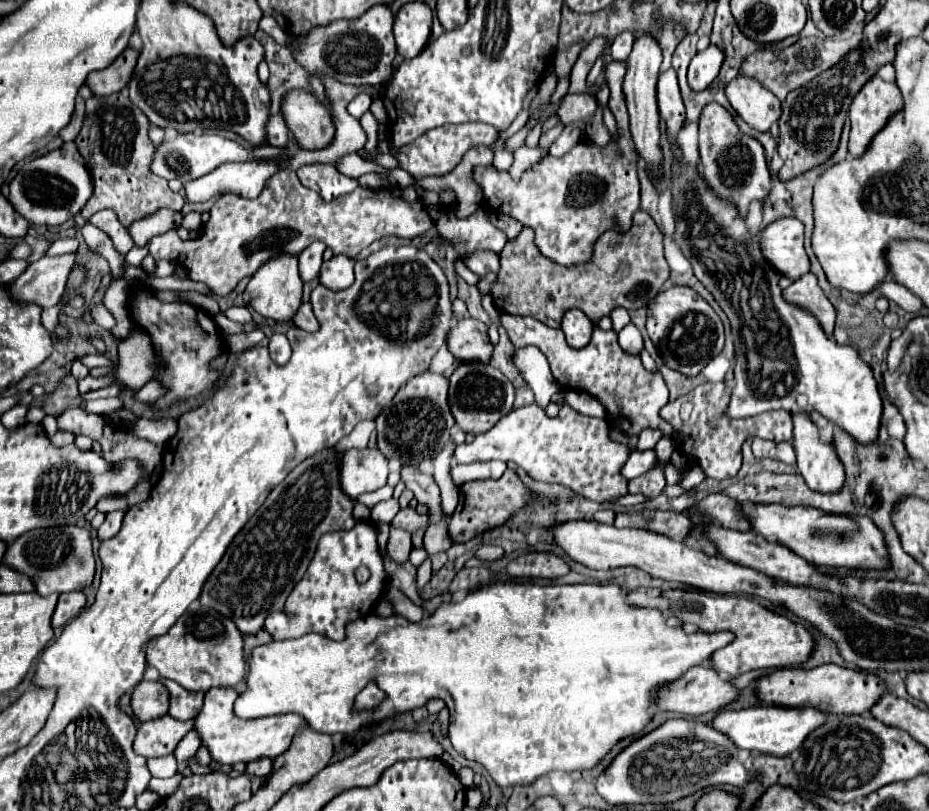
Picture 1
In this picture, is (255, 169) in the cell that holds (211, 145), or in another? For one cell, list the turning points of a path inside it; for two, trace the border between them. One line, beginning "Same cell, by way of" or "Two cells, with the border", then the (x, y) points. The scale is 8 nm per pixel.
Two cells, with the border (184, 183), (206, 176), (206, 174), (217, 170), (218, 166), (222, 164), (278, 157), (283, 148)

